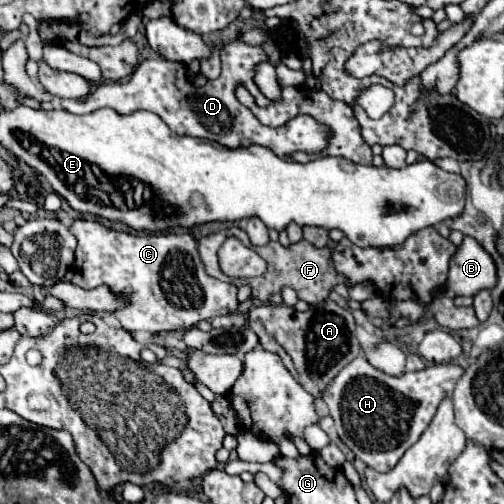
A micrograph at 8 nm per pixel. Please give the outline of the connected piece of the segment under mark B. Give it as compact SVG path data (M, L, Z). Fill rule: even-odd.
M465 236L457 246L457 252L451 256L451 270L443 286L443 294L449 298L475 296L483 288L493 288L495 282L493 258L475 238Z

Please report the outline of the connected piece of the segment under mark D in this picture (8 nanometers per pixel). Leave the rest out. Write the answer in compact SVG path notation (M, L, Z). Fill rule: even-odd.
M239 32L235 40L231 40L221 48L221 64L223 64L221 76L209 80L205 86L195 86L189 80L187 66L183 62L171 62L167 58L147 58L133 70L133 74L125 82L105 82L97 86L97 90L91 92L83 104L61 100L61 106L73 114L87 114L97 108L115 108L121 114L131 114L135 110L149 110L157 114L177 134L215 140L227 148L261 144L273 150L281 158L291 156L295 150L303 150L303 152L323 150L327 144L327 128L321 126L321 130L311 130L313 122L310 116L299 115L279 128L271 128L271 126L263 126L251 114L249 108L237 102L235 86L237 82L243 82L247 90L255 96L259 106L271 104L271 100L265 98L255 84L255 66L259 66L261 62L269 62L269 56L261 46L245 44L241 40L241 34L243 32Z

